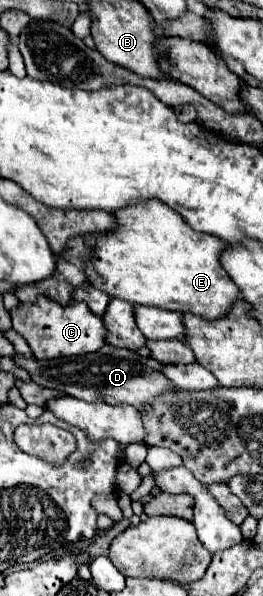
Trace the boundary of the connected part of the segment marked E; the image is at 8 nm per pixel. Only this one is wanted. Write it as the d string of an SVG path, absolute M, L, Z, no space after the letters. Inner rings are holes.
M157 200L137 202L119 210L117 222L117 230L95 238L87 264L87 276L95 288L131 304L157 306L181 314L191 312L207 320L223 318L239 300L241 292L221 266L221 254L227 248L221 238L195 232L181 214Z

